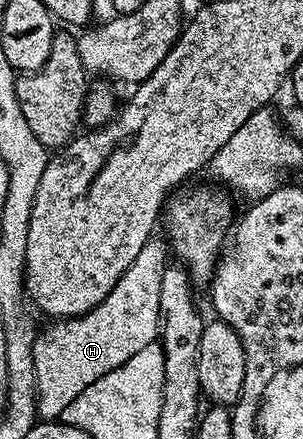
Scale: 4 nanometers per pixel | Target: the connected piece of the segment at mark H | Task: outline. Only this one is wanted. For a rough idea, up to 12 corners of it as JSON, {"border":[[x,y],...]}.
{"border":[[152,236],[90,312],[34,340],[38,412],[158,339],[169,246]]}

